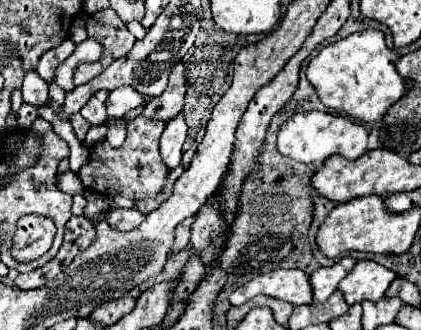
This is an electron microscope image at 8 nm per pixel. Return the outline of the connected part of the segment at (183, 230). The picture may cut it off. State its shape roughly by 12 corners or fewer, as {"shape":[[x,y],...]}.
{"shape":[[185,219],[175,229],[173,253],[189,243],[193,219]]}

